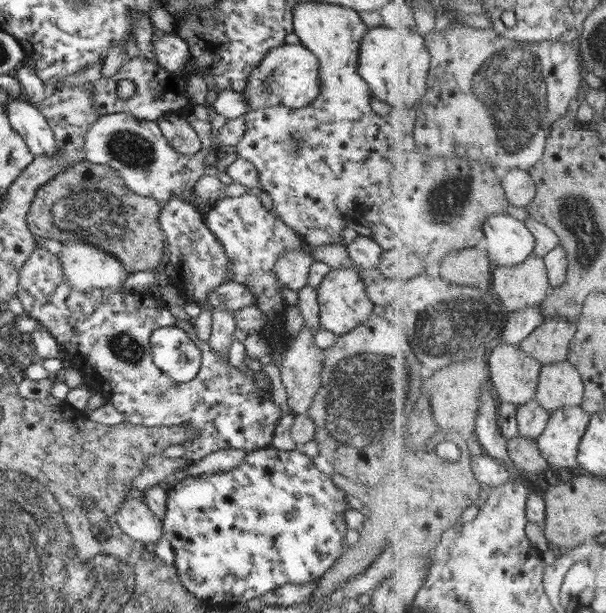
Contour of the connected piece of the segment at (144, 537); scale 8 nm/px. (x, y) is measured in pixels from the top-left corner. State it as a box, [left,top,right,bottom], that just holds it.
[115,499,161,544]

